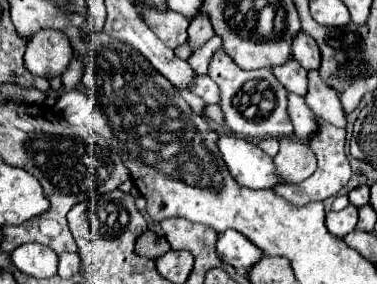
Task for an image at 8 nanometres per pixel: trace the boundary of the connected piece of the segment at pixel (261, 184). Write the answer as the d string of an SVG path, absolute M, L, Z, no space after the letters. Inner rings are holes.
M220 136L218 146L224 162L230 168L230 174L238 184L254 190L286 184L286 180L278 176L274 160L266 156L256 144L236 136Z

